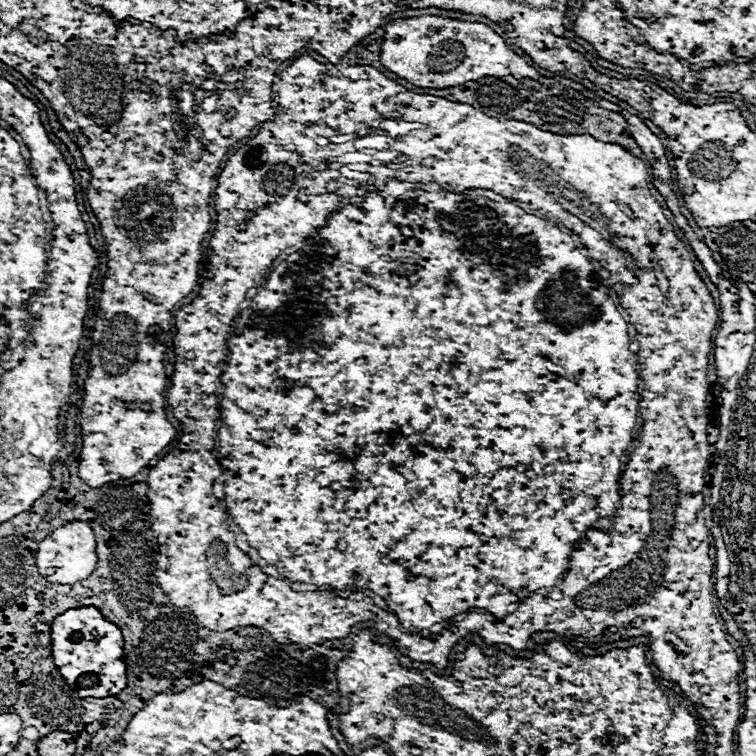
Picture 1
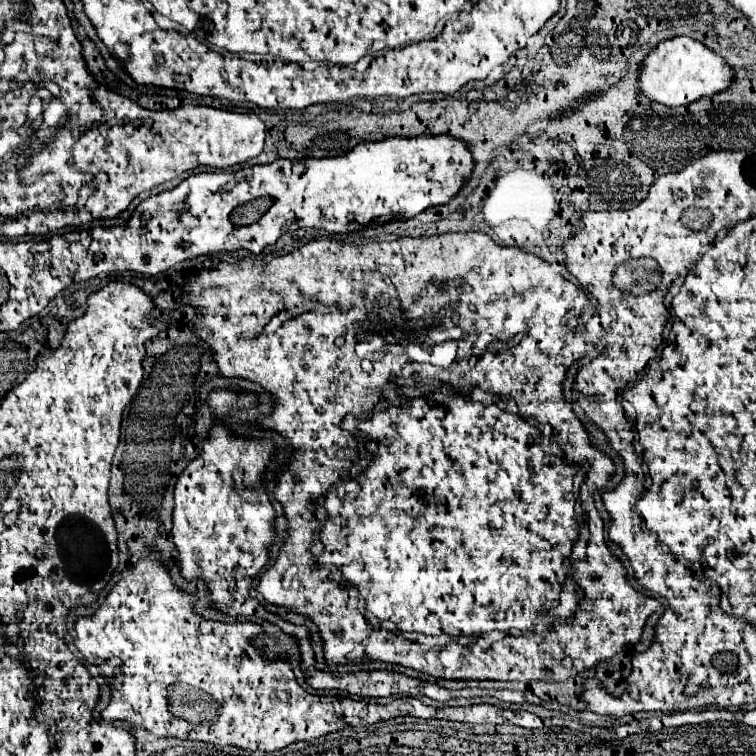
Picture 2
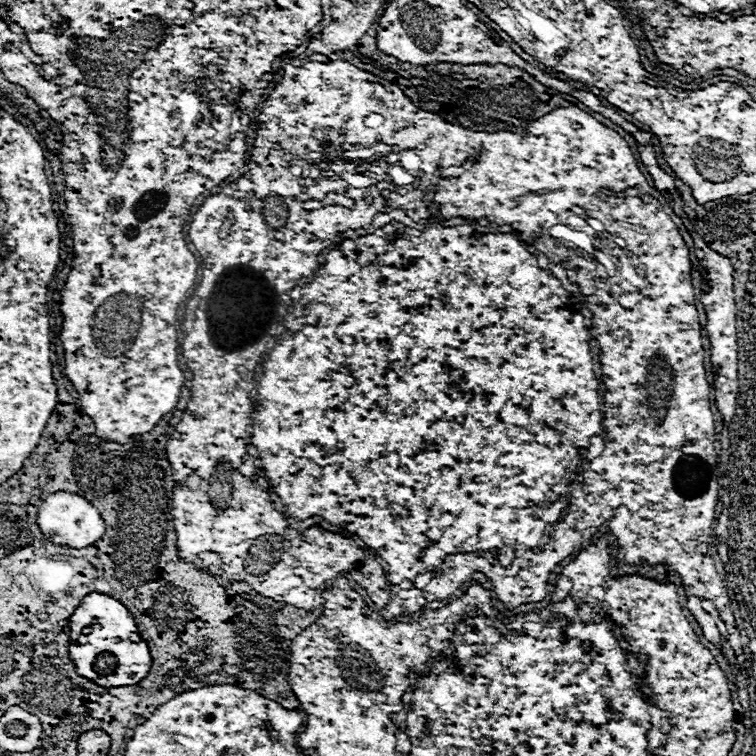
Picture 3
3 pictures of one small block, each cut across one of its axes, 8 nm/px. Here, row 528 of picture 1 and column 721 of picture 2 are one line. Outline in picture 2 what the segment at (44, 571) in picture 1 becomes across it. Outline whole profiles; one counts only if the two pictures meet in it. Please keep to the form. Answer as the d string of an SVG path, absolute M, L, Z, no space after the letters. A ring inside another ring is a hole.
M676 36L660 42L644 60L638 88L652 100L666 106L686 106L704 96L714 96L730 88L736 80L734 68L716 52L706 48L700 40Z

